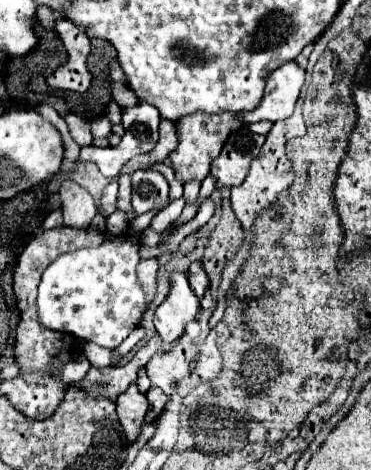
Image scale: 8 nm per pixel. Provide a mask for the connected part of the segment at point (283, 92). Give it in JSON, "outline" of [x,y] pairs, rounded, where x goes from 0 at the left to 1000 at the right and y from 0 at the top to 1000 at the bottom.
{"outline":[[[792,130],[749,143],[717,172],[712,206],[690,236],[652,245],[658,262],[685,257],[755,257],[787,245],[809,189],[819,181],[819,147]]]}

